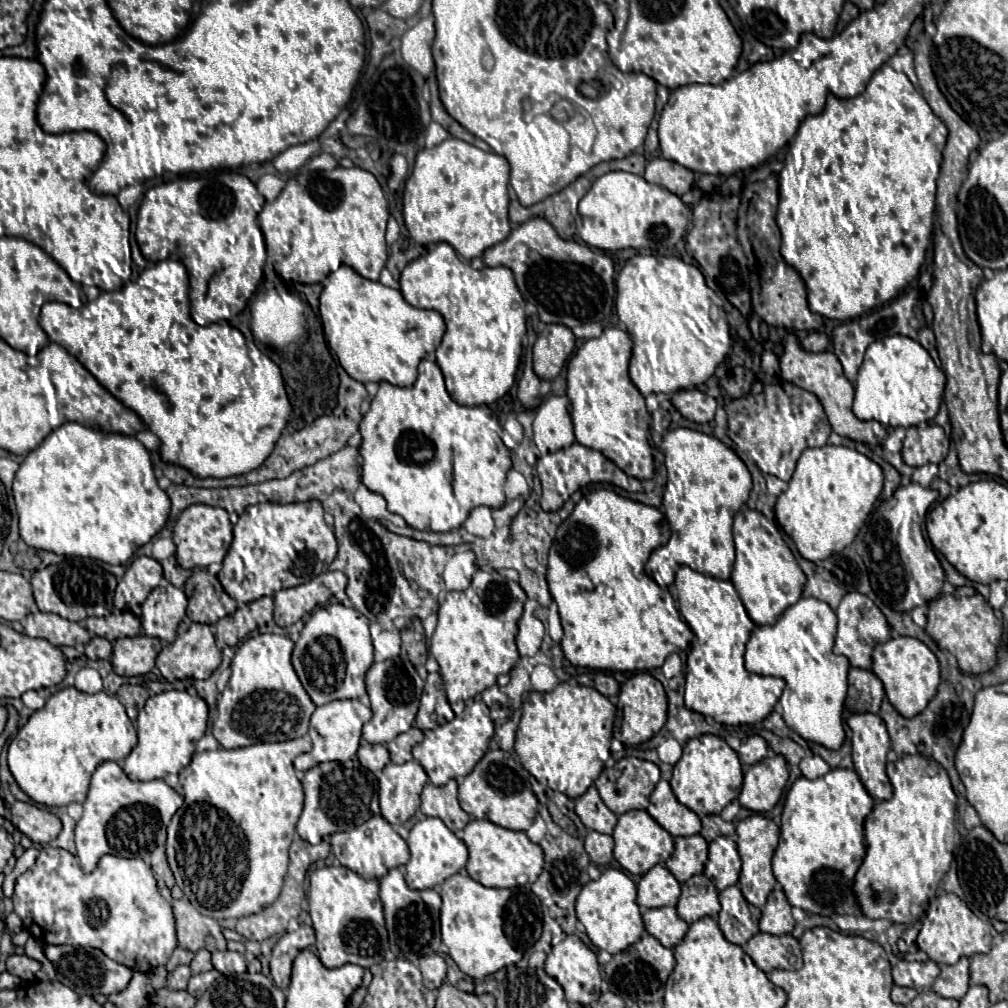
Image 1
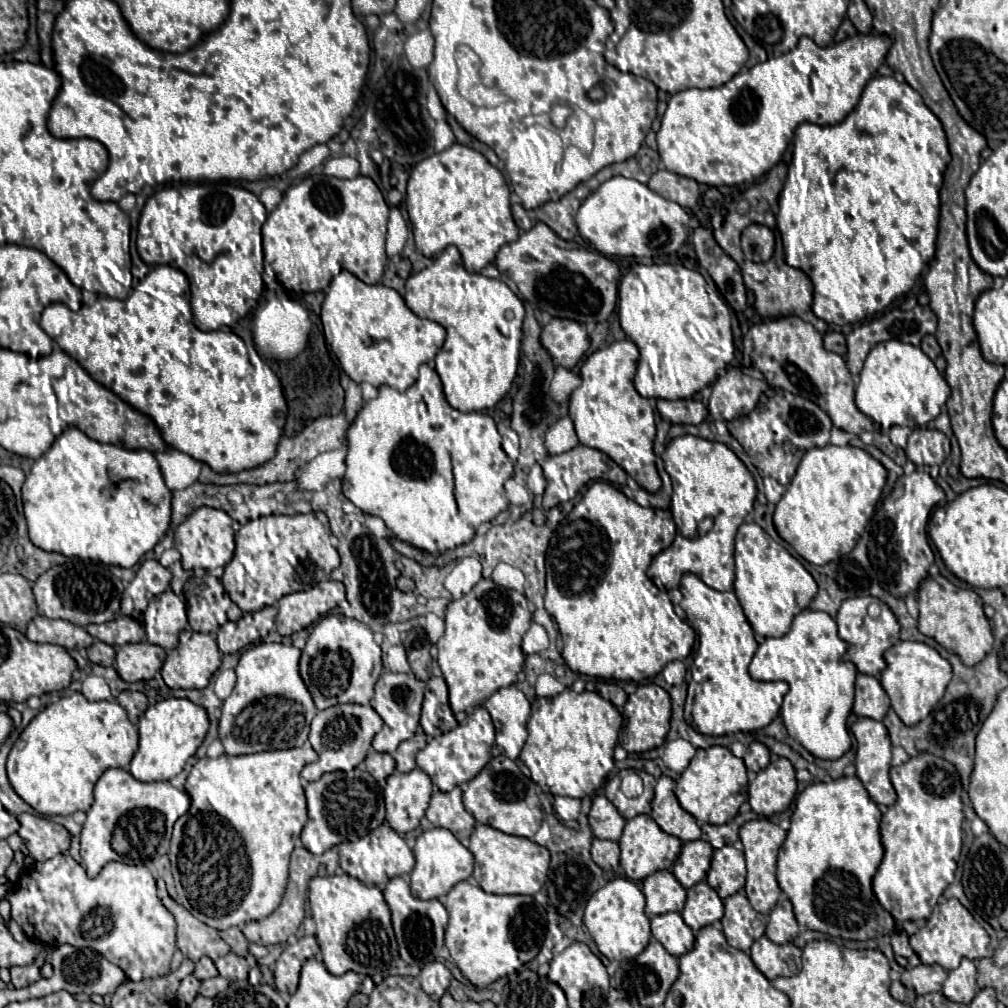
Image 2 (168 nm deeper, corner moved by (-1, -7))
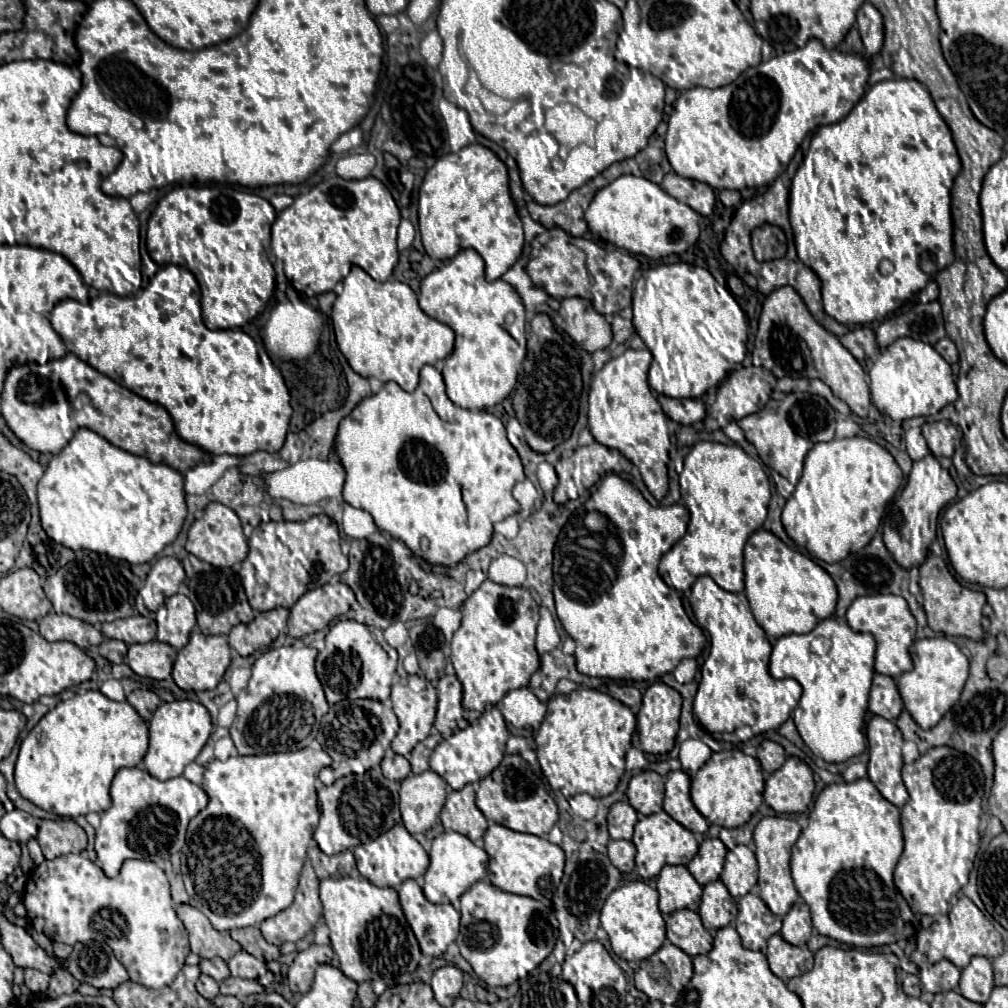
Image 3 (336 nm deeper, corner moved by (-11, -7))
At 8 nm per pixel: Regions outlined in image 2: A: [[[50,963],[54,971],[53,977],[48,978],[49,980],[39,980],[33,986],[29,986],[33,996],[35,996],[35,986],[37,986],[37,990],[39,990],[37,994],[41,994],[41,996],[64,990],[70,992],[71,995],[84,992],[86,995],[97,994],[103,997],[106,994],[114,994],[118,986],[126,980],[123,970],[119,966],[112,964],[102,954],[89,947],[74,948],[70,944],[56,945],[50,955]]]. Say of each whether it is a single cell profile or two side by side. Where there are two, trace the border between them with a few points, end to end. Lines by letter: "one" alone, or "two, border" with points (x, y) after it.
A: one

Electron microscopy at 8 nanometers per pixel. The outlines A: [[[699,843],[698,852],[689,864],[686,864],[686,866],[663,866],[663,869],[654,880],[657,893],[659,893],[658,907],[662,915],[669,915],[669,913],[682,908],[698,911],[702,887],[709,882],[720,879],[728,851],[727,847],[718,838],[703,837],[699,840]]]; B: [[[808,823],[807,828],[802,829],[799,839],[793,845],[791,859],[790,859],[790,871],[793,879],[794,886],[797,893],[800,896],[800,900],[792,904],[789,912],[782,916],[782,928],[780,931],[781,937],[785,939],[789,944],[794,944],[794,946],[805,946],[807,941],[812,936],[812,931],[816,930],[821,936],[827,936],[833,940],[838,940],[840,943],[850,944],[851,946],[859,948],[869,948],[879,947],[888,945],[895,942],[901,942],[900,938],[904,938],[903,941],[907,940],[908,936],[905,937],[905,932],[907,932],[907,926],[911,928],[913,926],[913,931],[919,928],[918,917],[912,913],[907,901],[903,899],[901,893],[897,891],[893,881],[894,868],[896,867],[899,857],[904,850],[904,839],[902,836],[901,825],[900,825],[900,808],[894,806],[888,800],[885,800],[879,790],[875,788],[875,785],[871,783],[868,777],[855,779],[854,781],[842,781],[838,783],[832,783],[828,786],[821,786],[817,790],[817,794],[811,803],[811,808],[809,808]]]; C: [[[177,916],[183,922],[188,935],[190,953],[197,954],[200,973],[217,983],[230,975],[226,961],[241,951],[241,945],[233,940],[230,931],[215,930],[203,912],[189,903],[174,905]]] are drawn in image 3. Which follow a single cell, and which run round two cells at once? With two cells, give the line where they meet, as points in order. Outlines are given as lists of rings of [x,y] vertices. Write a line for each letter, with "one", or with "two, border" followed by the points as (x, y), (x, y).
A: two, border (685, 867), (692, 877), (701, 887)
B: two, border (800, 900), (808, 907), (813, 929)
C: two, border (197, 960), (218, 956), (225, 961)

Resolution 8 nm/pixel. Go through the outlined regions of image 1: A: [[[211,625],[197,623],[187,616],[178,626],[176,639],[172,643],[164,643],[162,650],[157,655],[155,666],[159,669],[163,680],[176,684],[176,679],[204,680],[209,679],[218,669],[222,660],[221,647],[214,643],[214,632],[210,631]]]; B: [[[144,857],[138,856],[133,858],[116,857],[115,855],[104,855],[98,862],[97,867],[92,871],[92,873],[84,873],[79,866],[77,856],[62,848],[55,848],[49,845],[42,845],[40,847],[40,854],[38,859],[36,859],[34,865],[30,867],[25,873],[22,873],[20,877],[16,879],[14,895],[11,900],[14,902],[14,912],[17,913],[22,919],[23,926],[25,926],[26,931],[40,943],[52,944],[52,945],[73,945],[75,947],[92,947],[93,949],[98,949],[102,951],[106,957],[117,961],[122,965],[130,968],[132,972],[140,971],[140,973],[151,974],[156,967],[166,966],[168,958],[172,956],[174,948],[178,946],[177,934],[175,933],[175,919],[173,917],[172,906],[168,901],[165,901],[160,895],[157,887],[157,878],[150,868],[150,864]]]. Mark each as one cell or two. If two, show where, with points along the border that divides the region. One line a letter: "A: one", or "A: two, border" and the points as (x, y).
A: one
B: one

